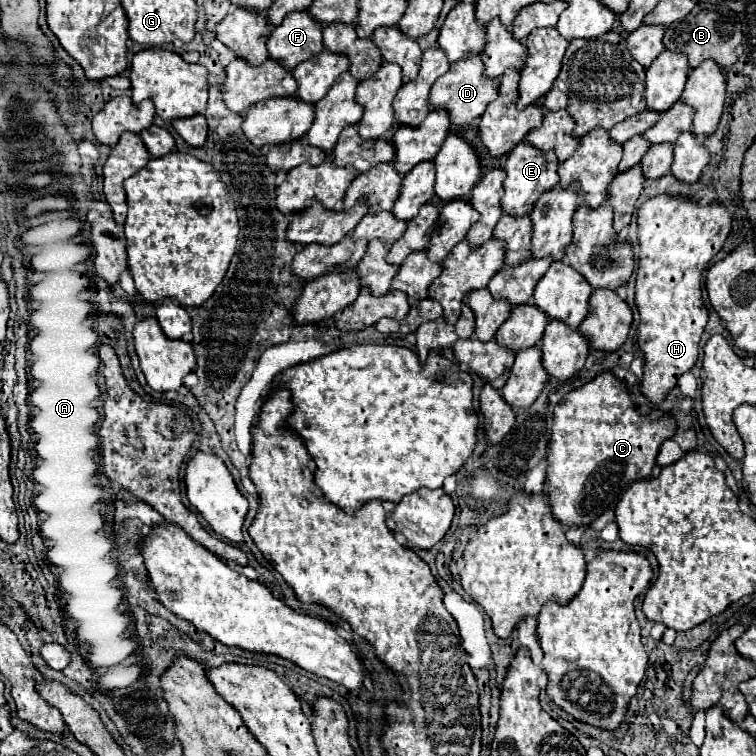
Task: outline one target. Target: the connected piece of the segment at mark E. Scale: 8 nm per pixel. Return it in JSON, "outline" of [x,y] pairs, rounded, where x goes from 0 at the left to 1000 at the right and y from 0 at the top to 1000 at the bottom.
{"outline":[[[687,188],[687,193],[679,193],[679,198],[671,204],[671,217],[668,217],[668,228],[671,235],[665,241],[668,246],[668,257],[663,262],[663,272],[671,283],[694,283],[702,280],[705,270],[710,267],[710,262],[716,259],[716,254],[731,249],[739,241],[737,233],[737,206],[724,198],[710,198],[708,193],[700,193],[700,188]]]}

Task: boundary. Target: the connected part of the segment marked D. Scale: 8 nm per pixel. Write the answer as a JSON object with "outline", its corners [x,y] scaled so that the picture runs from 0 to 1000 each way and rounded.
{"outline":[[[631,71],[626,77],[610,77],[610,82],[602,82],[597,93],[578,106],[567,127],[567,146],[591,143],[597,151],[599,169],[607,169],[634,156],[642,148],[642,140],[652,135],[657,127],[660,127],[660,103],[642,103],[642,87],[636,87],[636,71]]]}

